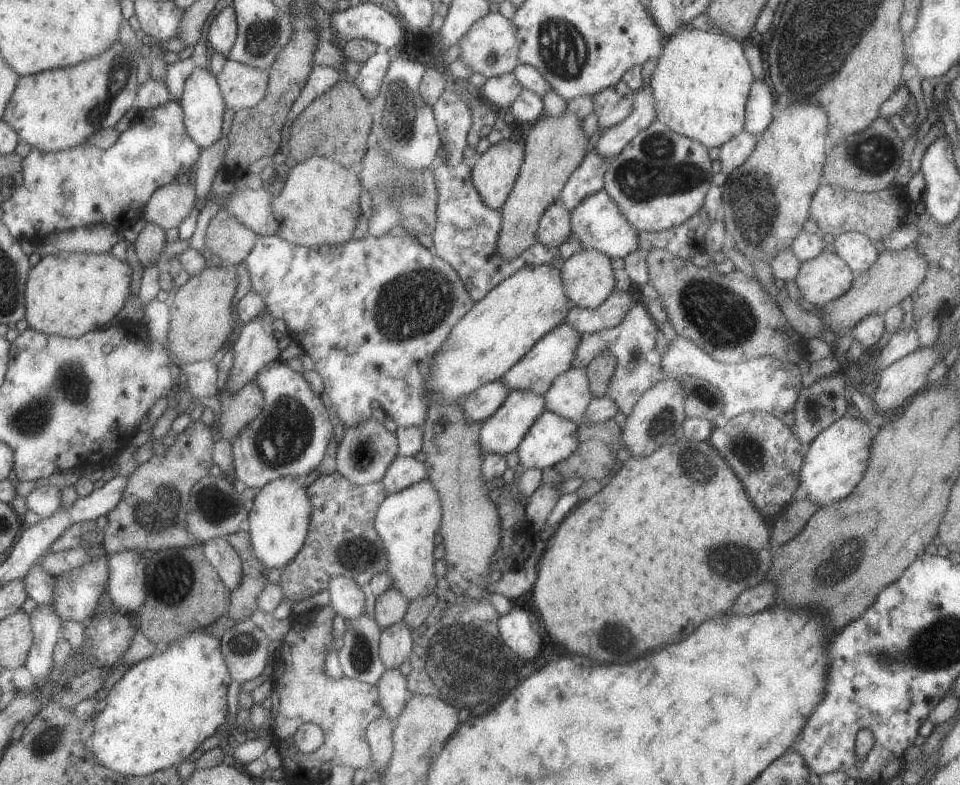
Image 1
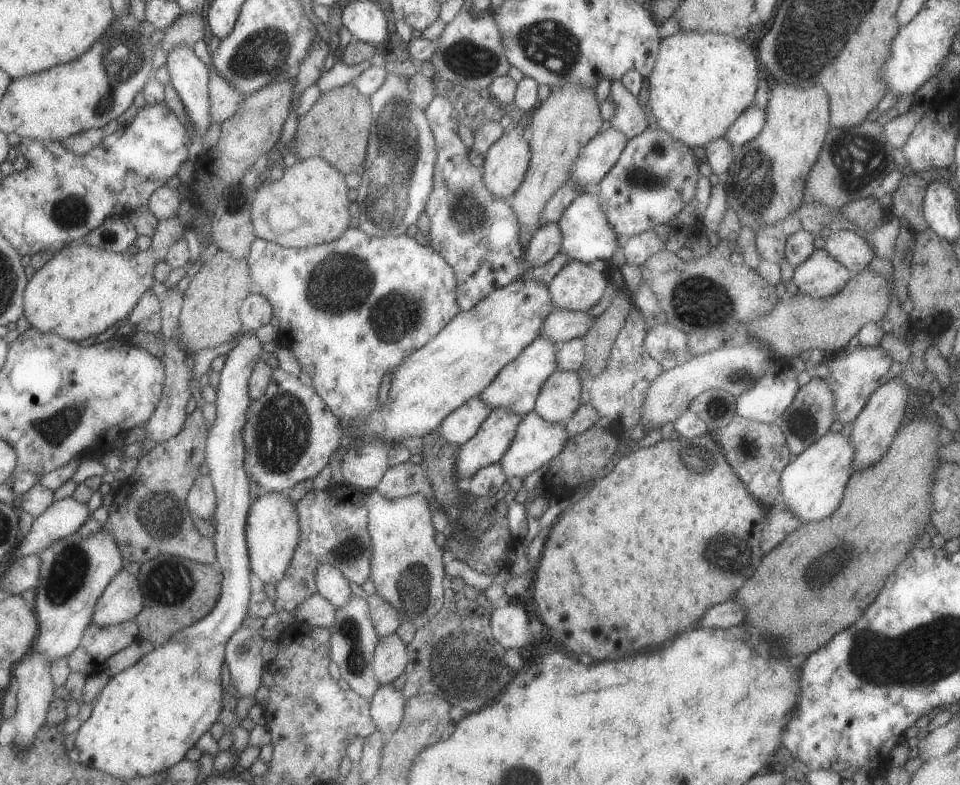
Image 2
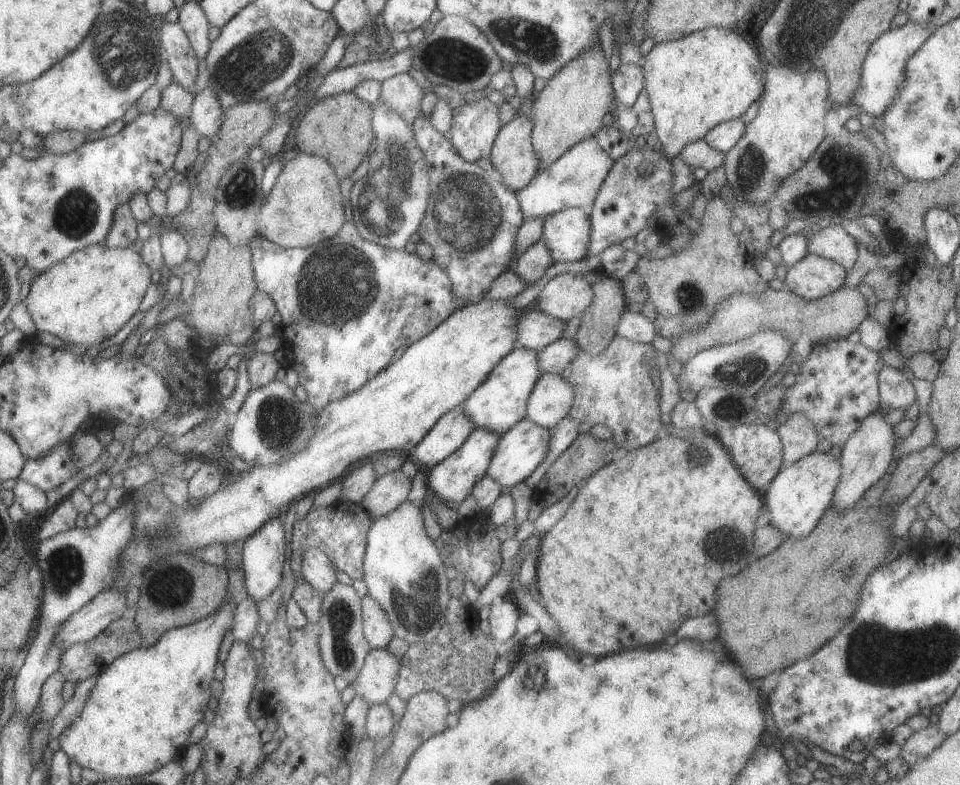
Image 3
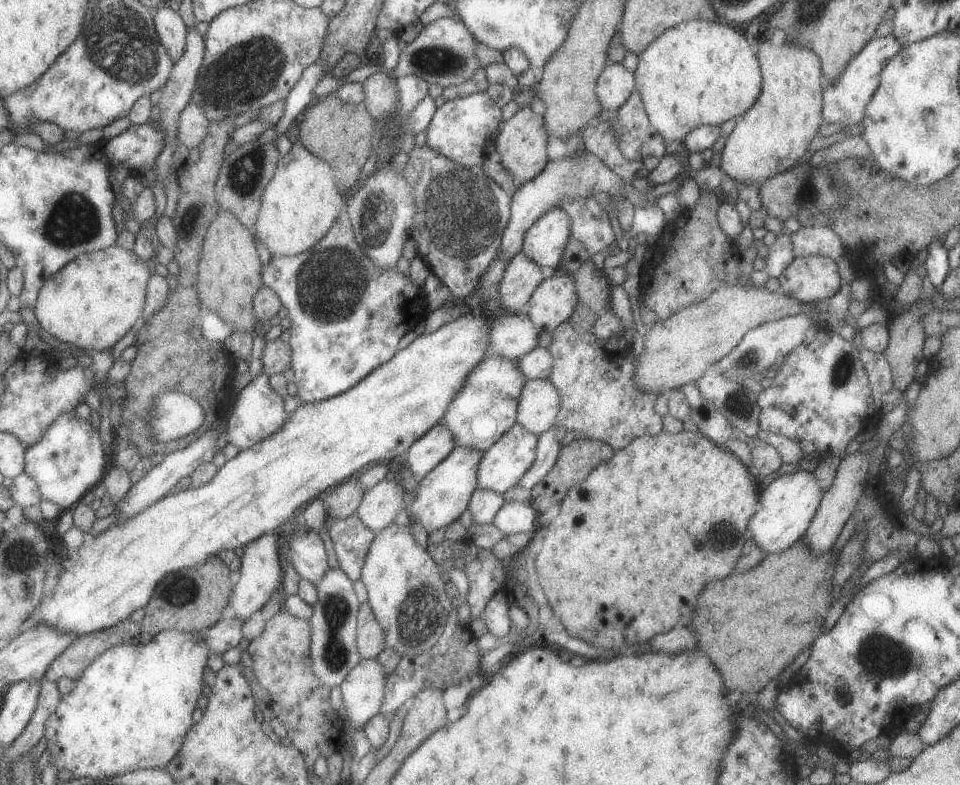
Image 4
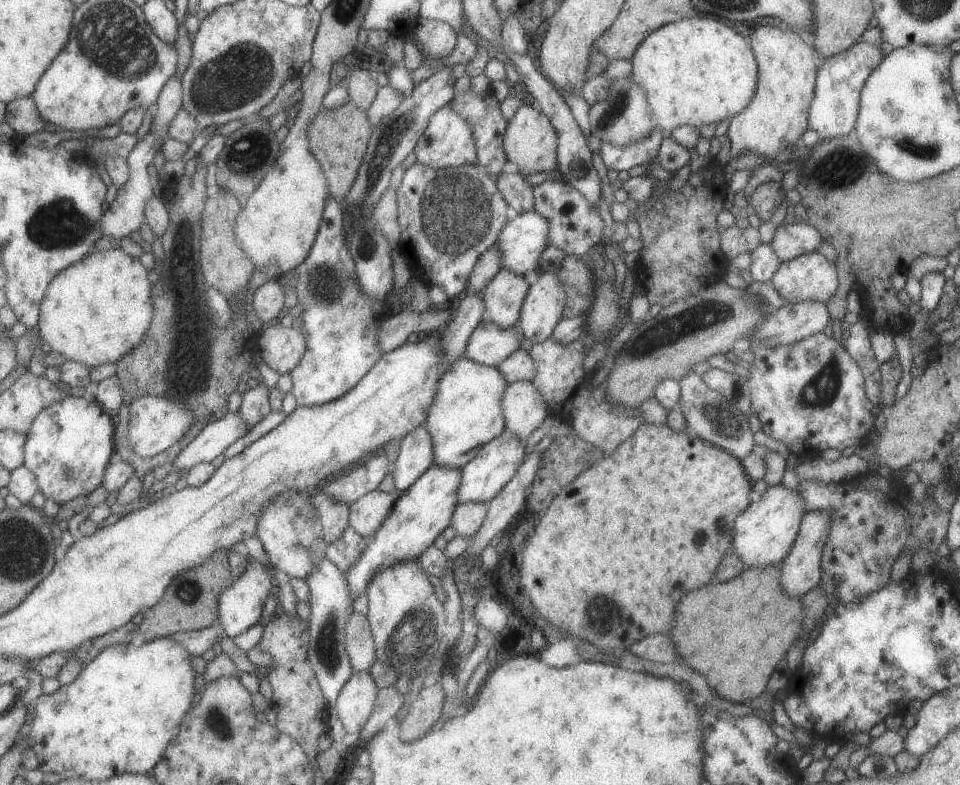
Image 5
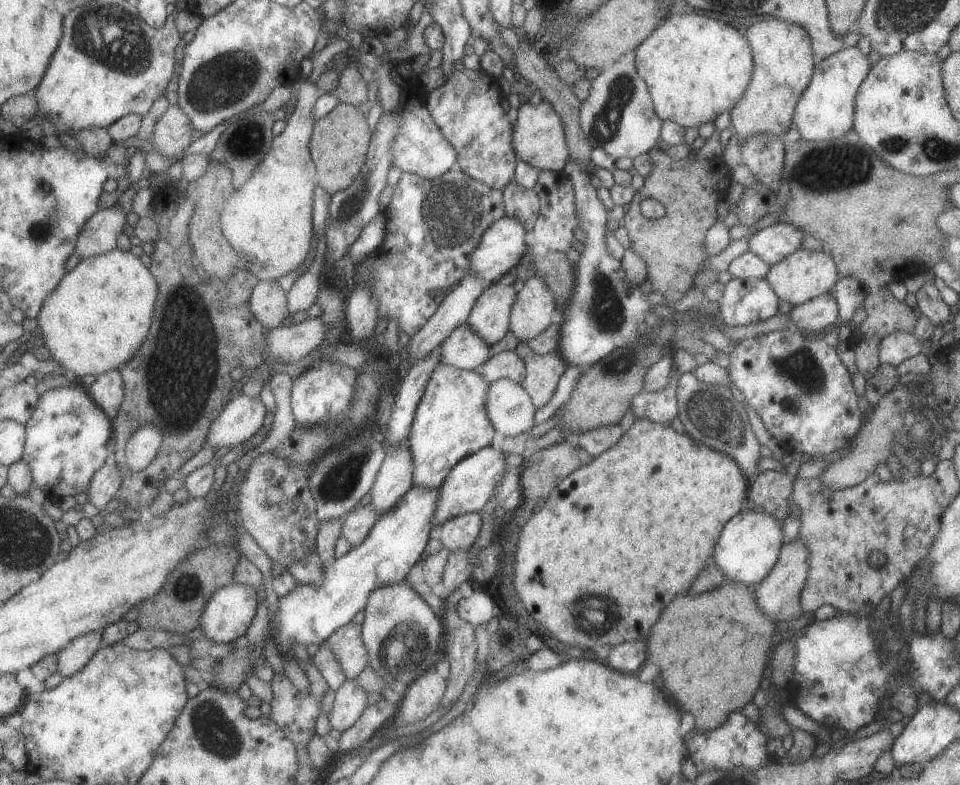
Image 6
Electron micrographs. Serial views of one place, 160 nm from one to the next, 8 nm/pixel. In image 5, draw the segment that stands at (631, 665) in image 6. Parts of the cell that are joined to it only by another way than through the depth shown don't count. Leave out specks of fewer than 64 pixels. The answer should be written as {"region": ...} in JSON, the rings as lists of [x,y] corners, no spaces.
{"region":[[[652,634],[646,636],[643,640],[634,642],[627,647],[627,650],[641,658],[641,660],[675,662],[677,660],[677,652],[673,650],[671,644],[673,642],[669,634]]]}

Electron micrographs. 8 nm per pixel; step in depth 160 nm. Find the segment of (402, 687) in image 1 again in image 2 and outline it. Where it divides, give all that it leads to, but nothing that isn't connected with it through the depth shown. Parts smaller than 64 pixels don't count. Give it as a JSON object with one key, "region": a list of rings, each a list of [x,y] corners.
{"region":[[[391,683],[379,685],[370,699],[370,715],[381,734],[394,731],[404,713],[404,697]]]}

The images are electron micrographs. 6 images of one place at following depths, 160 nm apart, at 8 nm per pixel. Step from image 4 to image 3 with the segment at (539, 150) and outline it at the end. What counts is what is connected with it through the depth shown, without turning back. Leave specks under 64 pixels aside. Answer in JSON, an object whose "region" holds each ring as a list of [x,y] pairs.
{"region":[[[526,109],[516,114],[504,126],[501,125],[490,150],[490,163],[501,175],[503,186],[514,193],[527,186],[529,181],[537,174],[538,158],[531,144],[531,131],[531,116]]]}

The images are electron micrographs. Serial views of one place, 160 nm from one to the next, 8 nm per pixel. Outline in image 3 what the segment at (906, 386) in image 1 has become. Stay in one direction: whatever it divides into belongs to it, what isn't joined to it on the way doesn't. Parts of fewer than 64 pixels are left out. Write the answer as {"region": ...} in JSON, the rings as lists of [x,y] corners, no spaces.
{"region":[[[877,409],[867,414],[860,425],[847,437],[842,444],[840,452],[840,477],[835,487],[832,504],[840,511],[850,509],[856,500],[883,475],[890,471],[894,461],[894,444],[897,436],[893,433],[893,426],[883,419],[883,412],[887,410]]]}

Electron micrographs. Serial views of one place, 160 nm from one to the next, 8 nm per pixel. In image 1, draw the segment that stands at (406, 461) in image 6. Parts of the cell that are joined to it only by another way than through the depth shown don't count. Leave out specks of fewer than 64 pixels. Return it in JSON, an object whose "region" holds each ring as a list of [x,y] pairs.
{"region":[[[501,379],[488,382],[463,398],[462,407],[466,421],[484,421],[505,400],[509,390]]]}

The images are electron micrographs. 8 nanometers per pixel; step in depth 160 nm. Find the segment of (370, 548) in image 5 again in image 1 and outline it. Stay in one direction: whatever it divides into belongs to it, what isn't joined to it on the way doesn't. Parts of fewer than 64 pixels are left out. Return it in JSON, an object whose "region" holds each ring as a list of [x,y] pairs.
{"region":[[[509,390],[501,406],[482,421],[478,434],[478,445],[481,447],[482,456],[489,453],[506,455],[508,452],[516,450],[529,427],[545,411],[544,404],[543,395],[535,394],[530,390]]]}

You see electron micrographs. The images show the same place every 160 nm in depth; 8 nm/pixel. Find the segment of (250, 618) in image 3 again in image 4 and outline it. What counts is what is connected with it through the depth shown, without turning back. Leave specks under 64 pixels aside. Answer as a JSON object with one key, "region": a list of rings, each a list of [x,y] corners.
{"region":[[[227,613],[217,625],[203,631],[205,642],[209,646],[212,653],[223,654],[226,650],[238,646],[242,640],[241,622],[239,618],[235,618],[234,614]]]}

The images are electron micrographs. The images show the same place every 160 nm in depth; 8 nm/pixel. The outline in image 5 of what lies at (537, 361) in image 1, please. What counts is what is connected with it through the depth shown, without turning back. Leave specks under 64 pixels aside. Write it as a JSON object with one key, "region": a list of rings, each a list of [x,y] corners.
{"region":[[[465,356],[447,366],[424,424],[432,440],[434,463],[461,468],[484,444],[503,432],[501,399],[507,384],[493,365],[479,364]]]}

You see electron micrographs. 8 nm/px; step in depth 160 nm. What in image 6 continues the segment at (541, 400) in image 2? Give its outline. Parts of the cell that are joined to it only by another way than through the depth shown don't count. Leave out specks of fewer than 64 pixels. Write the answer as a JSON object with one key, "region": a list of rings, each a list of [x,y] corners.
{"region":[[[497,379],[490,382],[486,392],[486,406],[487,418],[490,420],[495,432],[503,434],[503,436],[517,436],[522,432],[528,432],[534,426],[533,413],[535,407],[523,388],[521,383],[513,382],[509,379]]]}

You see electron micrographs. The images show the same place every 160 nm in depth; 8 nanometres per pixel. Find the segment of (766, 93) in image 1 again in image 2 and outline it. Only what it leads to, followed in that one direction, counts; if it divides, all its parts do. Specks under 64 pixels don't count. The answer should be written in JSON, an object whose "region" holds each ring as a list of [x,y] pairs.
{"region":[[[753,102],[728,126],[725,137],[731,145],[742,145],[755,138],[765,124],[765,111]]]}

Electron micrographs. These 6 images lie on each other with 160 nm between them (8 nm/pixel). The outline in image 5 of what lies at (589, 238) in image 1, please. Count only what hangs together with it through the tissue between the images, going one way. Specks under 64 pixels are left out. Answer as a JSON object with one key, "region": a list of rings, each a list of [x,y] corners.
{"region":[[[535,210],[505,222],[494,242],[501,255],[500,266],[520,275],[530,270],[539,271],[541,253],[549,245],[548,230],[548,220]]]}

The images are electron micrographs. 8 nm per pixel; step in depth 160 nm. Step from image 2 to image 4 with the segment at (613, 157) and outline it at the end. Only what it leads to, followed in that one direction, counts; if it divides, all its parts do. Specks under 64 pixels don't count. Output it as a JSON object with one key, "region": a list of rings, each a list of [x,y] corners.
{"region":[[[575,152],[571,156],[563,156],[563,158],[557,158],[557,160],[551,160],[541,170],[540,174],[537,174],[532,180],[525,183],[519,183],[517,190],[511,195],[510,201],[510,216],[507,226],[503,232],[501,232],[501,242],[499,242],[499,250],[495,254],[510,260],[512,256],[515,256],[519,250],[521,250],[521,244],[523,236],[525,236],[525,230],[529,226],[533,225],[533,222],[549,212],[549,210],[556,209],[559,206],[559,202],[563,198],[567,200],[579,200],[579,198],[592,198],[595,192],[604,192],[610,196],[621,196],[627,198],[629,202],[633,204],[634,208],[639,206],[649,206],[649,202],[643,198],[642,194],[637,192],[629,183],[623,182],[621,178],[618,178],[597,158],[591,154],[591,152]]]}

